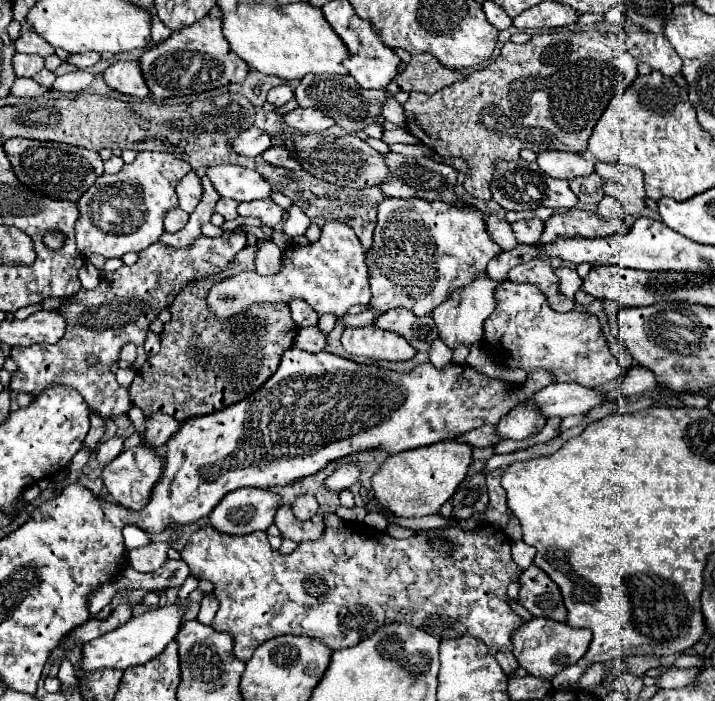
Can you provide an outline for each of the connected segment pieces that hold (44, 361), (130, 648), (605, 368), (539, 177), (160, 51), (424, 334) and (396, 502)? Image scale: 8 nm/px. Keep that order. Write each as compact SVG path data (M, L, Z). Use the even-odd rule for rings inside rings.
M226 232L218 238L200 236L192 246L178 250L156 242L140 252L138 262L132 268L118 268L116 280L110 280L104 272L100 272L102 280L98 288L82 288L74 296L66 298L66 302L58 308L58 312L66 316L66 334L56 344L44 344L42 348L14 346L10 350L10 358L18 364L18 370L12 372L10 388L14 392L36 394L52 384L70 384L82 394L90 410L96 410L102 418L128 412L132 408L128 388L122 388L110 370L110 366L118 360L120 348L126 342L134 342L138 346L138 358L134 366L142 368L148 358L144 352L144 338L150 322L158 316L158 312L168 308L174 296L188 282L224 270L236 252L240 252L244 246L246 236L242 232ZM90 356L96 358L96 364L88 364Z
M164 606L156 610L148 610L142 616L130 618L124 626L116 628L114 632L108 632L92 642L86 642L80 652L80 672L98 672L104 668L114 670L126 670L136 664L144 664L152 658L156 658L168 642L174 640L178 628L180 628L180 616L184 614L184 606Z
M504 280L498 284L494 298L496 298L496 310L484 324L484 348L488 350L492 360L500 362L502 366L510 370L520 368L526 372L542 368L552 372L556 376L556 382L576 382L588 388L600 388L622 374L622 368L616 356L612 356L606 336L602 332L602 326L594 314L580 312L580 310L572 310L566 314L556 312L548 306L546 296L540 292L540 288L532 284L510 282L510 280Z
M518 160L514 162L496 162L496 174L490 184L492 198L504 208L504 210L536 210L540 206L548 206L552 210L570 210L578 204L578 198L570 190L568 180L556 180L550 176L544 176L540 172L540 166L536 162Z
M210 16L178 32L172 32L170 38L148 48L140 58L140 68L144 72L144 80L154 98L200 94L206 90L244 82L248 74L248 64L244 64L244 60L240 60L228 48L228 42L224 40L220 28L220 20Z
M394 308L380 314L372 326L404 336L412 344L412 348L418 352L428 352L432 348L432 342L438 338L432 316L418 318L404 308Z
M442 440L430 446L392 454L372 476L374 498L396 516L430 516L454 494L472 464L472 446L466 442Z

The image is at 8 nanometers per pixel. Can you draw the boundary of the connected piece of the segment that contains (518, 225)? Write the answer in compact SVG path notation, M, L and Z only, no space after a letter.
M530 218L530 220L518 220L518 222L512 222L512 230L514 230L514 236L520 244L540 244L540 236L542 236L542 230L544 230L544 222L540 218Z

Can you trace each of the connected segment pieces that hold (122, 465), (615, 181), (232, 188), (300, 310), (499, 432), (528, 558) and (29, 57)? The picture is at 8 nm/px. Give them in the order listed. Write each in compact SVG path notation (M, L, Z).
M138 444L134 448L128 448L124 452L120 452L108 466L104 466L102 470L102 480L104 486L108 488L108 492L114 496L114 500L126 508L144 508L148 498L150 498L150 490L156 484L156 480L162 474L162 458L156 454L156 450L148 444Z
M594 162L596 174L604 182L604 192L620 200L624 214L638 216L644 208L644 182L642 172L638 168L624 168L622 164L604 164Z
M212 166L206 170L206 176L222 198L252 202L272 196L272 186L258 172L242 166Z
M296 300L292 302L290 306L292 310L292 320L296 326L312 326L312 324L318 324L318 314L302 300Z
M518 406L514 410L510 410L498 424L496 424L496 436L500 440L526 440L530 436L536 436L542 432L546 420L544 416L532 406Z
M519 540L513 542L511 546L511 555L517 566L522 570L525 570L533 563L534 556L536 555L536 549L527 545L522 540Z
M16 52L12 58L12 66L14 66L14 74L16 76L34 76L36 72L40 72L44 68L44 60L36 54L20 54Z

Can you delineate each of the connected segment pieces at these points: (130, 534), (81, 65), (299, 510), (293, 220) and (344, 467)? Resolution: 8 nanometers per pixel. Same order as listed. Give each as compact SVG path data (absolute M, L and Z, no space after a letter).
M126 526L122 530L122 534L124 534L126 550L136 550L136 548L144 548L144 546L152 544L150 542L150 536L144 530L140 530L138 526Z
M96 52L76 54L76 56L68 56L68 58L66 58L66 62L72 64L72 66L76 66L78 70L86 70L86 68L90 68L92 64L96 64L98 60L100 60L100 54L96 54Z
M300 496L292 504L292 512L296 514L298 520L308 520L308 518L312 518L312 516L318 514L318 502L312 496Z
M292 206L288 210L286 220L284 220L284 230L282 232L290 238L296 238L296 236L302 236L308 226L310 226L310 218L304 214L304 210L300 210L298 206Z
M350 462L350 464L340 464L324 482L322 482L322 490L324 492L336 492L340 494L342 490L348 490L352 484L356 484L362 476L362 466L358 462Z

